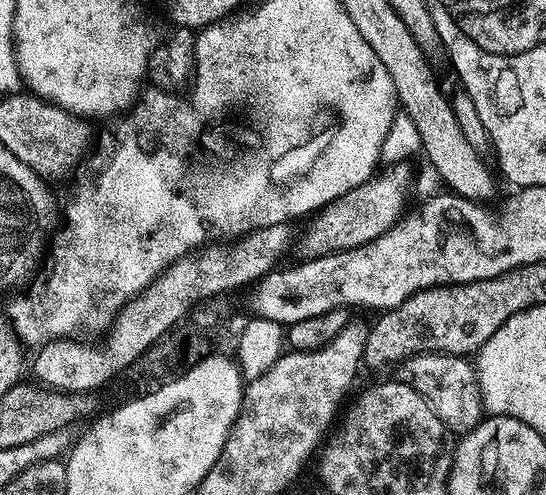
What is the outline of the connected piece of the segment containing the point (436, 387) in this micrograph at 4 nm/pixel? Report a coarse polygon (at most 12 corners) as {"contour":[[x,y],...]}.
{"contour":[[421,352],[396,365],[450,433],[483,419],[465,356]]}

